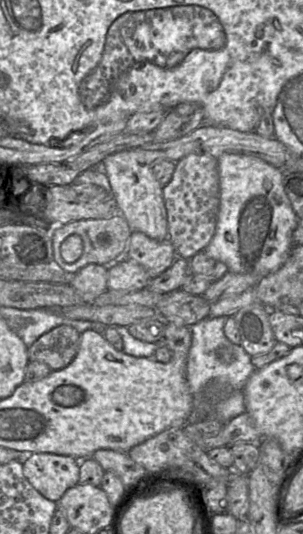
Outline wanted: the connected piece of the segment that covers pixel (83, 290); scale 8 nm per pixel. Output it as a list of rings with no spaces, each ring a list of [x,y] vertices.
[[[89,264],[72,275],[70,285],[85,302],[92,302],[108,290],[108,275],[105,265]]]

